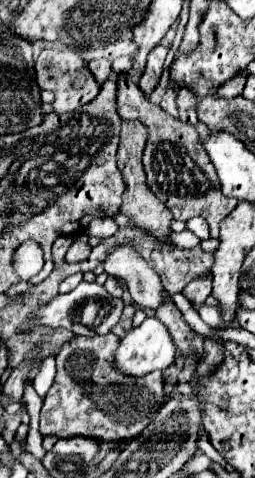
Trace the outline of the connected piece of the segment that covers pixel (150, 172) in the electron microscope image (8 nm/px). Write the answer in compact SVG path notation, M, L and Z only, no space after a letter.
M130 76L118 78L118 114L122 120L140 120L148 128L148 140L144 148L144 170L150 190L162 200L176 220L190 220L202 216L210 226L210 238L218 238L218 226L238 204L236 198L226 198L220 190L216 170L198 142L198 132L194 126L184 124L168 116L160 106L152 104L138 84Z

